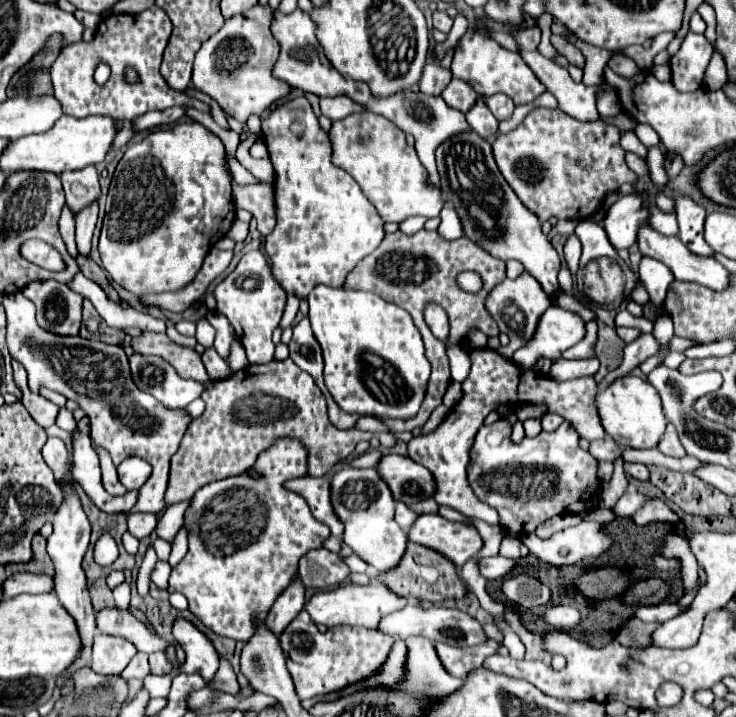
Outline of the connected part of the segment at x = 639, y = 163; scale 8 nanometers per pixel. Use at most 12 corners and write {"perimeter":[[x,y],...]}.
{"perimeter":[[627,153],[629,169],[639,177],[649,175],[647,161],[635,153]]}

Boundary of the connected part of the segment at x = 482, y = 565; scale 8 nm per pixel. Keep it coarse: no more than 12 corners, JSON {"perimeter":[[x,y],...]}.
{"perimeter":[[485,557],[481,575],[489,581],[507,577],[517,565],[509,557]]}

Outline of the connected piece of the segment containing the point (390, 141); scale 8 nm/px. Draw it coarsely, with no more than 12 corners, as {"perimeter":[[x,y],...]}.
{"perimeter":[[365,111],[333,121],[331,163],[383,221],[435,217],[439,189],[405,133]]}

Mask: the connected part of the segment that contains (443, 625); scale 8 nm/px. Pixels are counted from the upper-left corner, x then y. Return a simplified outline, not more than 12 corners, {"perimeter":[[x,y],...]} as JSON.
{"perimeter":[[407,605],[379,623],[389,635],[481,645],[481,623],[459,609]]}

